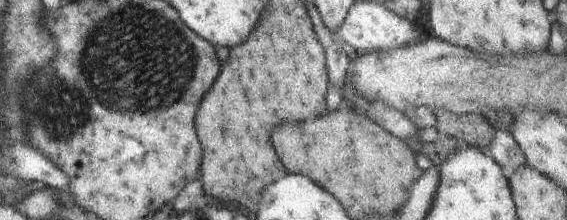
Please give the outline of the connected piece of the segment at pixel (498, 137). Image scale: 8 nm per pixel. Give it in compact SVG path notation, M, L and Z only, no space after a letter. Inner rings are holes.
M495 130L487 152L501 167L504 177L509 180L514 171L522 165L527 165L526 159L516 140L505 131Z

